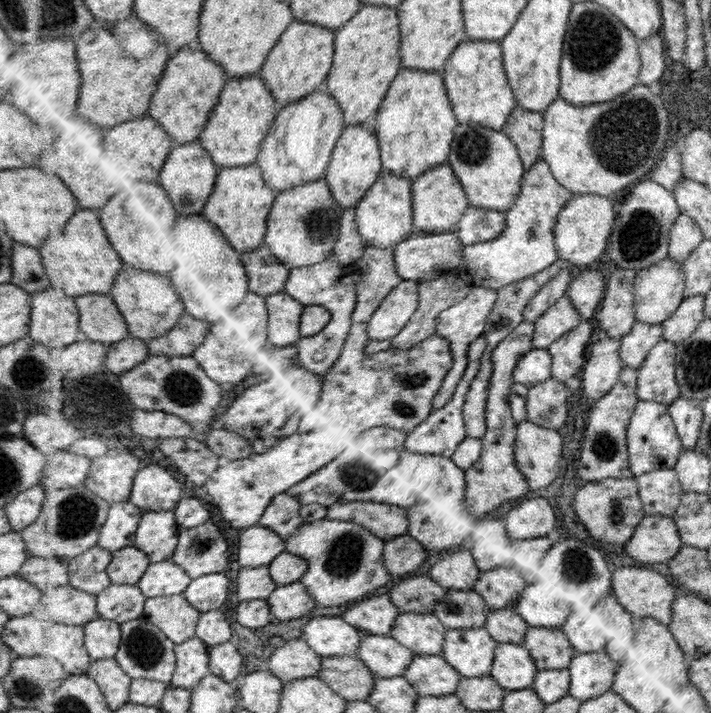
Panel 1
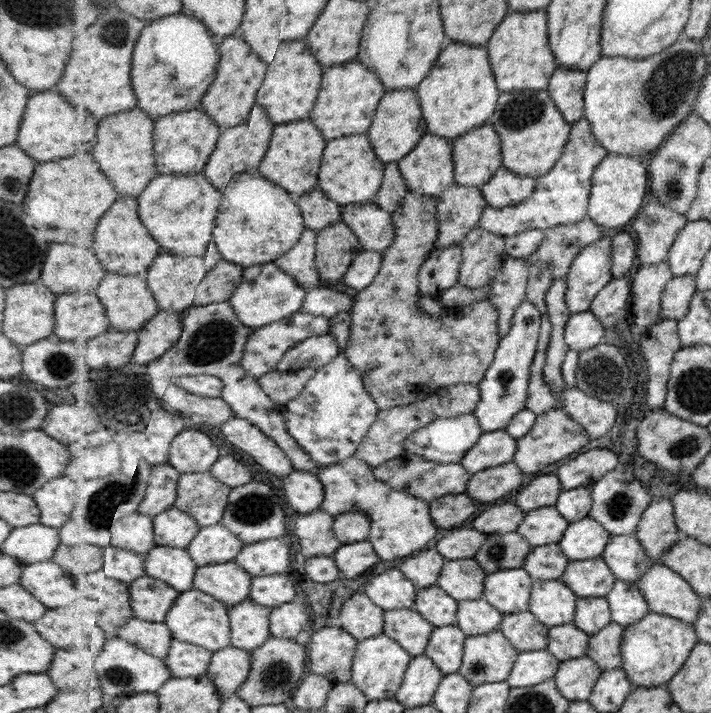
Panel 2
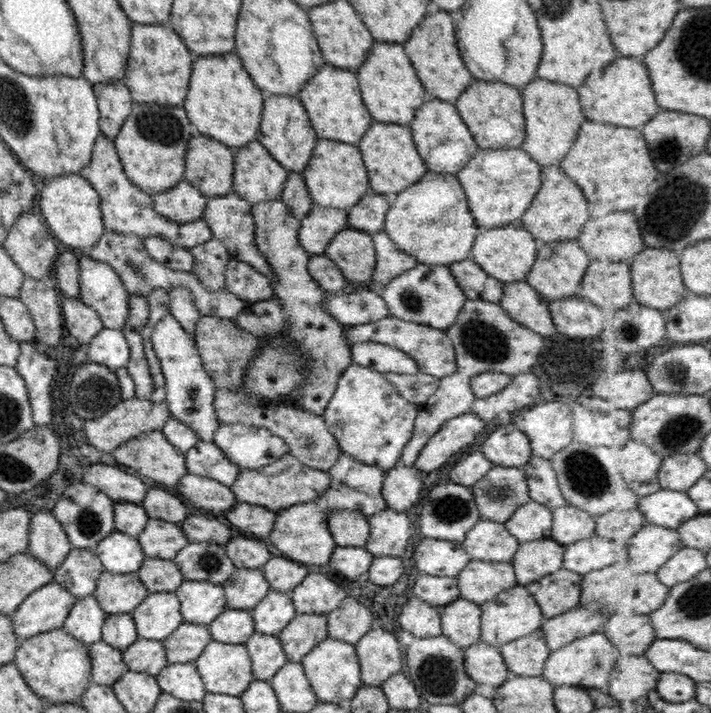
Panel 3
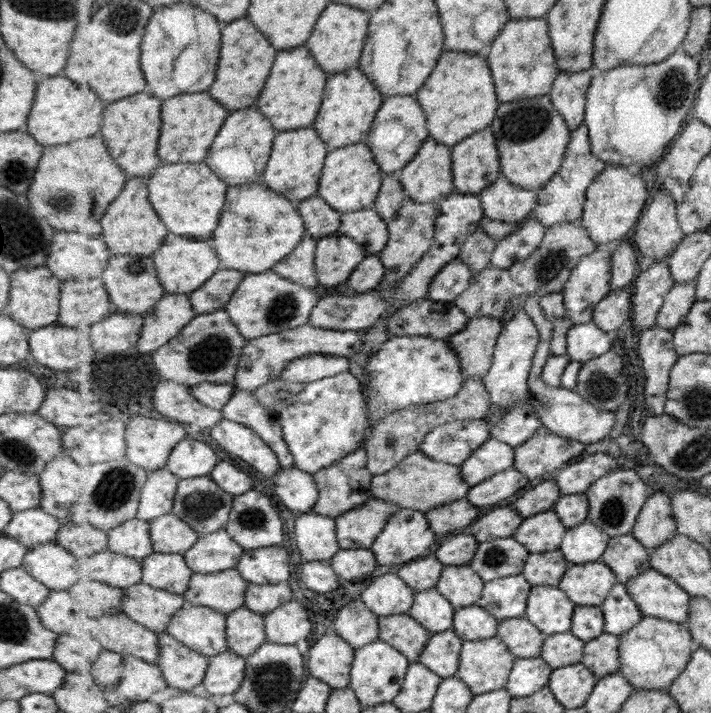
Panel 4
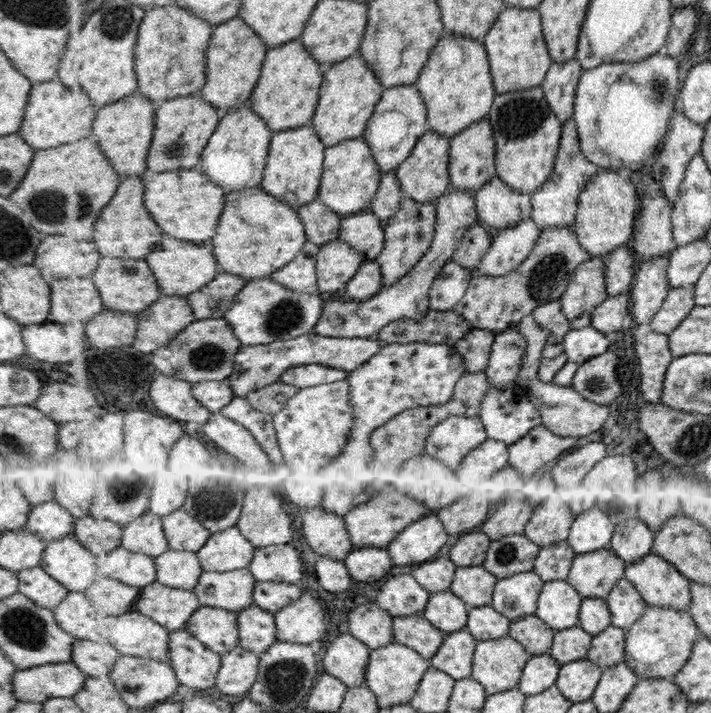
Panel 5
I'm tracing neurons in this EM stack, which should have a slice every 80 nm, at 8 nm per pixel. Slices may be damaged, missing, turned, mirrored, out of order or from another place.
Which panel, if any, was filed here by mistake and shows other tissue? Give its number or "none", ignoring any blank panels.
none

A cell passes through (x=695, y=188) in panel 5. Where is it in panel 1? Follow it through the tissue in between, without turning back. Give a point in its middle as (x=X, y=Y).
(x=687, y=235)

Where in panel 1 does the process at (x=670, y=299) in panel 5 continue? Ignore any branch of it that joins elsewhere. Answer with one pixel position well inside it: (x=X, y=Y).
(x=637, y=345)

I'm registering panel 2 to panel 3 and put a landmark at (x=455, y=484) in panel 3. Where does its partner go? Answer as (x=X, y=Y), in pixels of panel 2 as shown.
(x=248, y=483)

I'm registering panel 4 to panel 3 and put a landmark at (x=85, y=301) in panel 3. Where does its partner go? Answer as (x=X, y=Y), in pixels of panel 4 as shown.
(x=605, y=294)

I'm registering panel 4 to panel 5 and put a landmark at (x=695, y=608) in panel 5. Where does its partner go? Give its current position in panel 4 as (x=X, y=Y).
(x=691, y=615)

